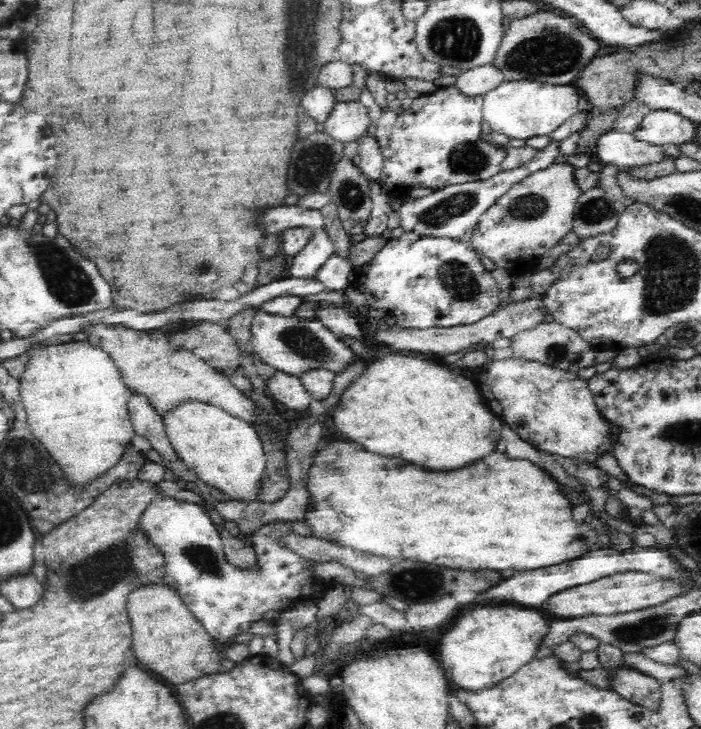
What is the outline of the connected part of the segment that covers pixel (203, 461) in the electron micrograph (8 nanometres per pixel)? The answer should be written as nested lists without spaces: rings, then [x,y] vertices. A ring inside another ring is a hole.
[[[186,399],[176,403],[170,410],[166,410],[161,416],[164,422],[164,431],[168,441],[174,448],[178,457],[184,459],[188,467],[200,476],[200,479],[211,488],[216,488],[230,499],[248,501],[255,497],[258,482],[264,474],[267,458],[263,450],[263,443],[259,433],[251,422],[237,418],[212,403],[200,401],[200,399]]]

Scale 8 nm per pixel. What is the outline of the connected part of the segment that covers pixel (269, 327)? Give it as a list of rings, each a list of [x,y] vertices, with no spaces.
[[[258,309],[249,326],[249,343],[252,351],[263,362],[277,371],[300,376],[308,367],[328,367],[336,374],[354,362],[355,354],[339,336],[329,328],[312,320],[297,316],[270,314]]]

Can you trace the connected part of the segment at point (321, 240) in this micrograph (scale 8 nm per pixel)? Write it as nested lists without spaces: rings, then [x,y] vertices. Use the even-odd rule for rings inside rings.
[[[324,227],[311,229],[312,234],[302,250],[293,256],[290,277],[315,277],[318,268],[334,253],[334,243]]]

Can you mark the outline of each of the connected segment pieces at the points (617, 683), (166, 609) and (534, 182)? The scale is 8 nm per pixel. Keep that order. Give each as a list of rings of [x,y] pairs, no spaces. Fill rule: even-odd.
[[[626,665],[607,671],[609,690],[632,704],[655,709],[661,699],[661,682]]]
[[[142,583],[128,593],[125,612],[127,612],[132,631],[133,653],[140,666],[146,670],[154,670],[152,672],[154,676],[160,676],[177,687],[205,674],[220,672],[222,656],[214,645],[214,638],[208,634],[196,615],[188,609],[175,586],[162,583]]]
[[[553,163],[548,168],[536,171],[513,184],[479,219],[470,240],[470,247],[476,254],[484,253],[496,266],[506,268],[514,277],[529,272],[534,264],[561,242],[573,227],[576,199],[581,193],[573,179],[573,168],[569,163]]]

